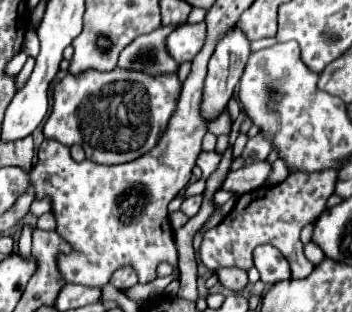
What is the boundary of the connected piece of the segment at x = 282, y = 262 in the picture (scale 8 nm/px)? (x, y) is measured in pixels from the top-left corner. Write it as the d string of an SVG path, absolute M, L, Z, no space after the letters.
M258 245L252 253L254 267L260 271L260 279L264 283L278 283L290 279L290 267L284 255L274 245Z

